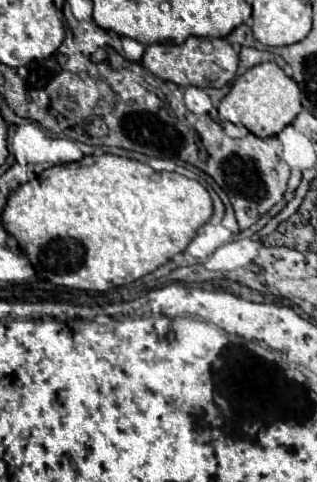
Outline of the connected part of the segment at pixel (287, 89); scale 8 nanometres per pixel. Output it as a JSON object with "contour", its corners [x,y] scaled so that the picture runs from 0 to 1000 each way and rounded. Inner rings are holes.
{"contour":[[[830,129],[785,141],[767,158],[754,158],[722,195],[691,216],[691,249],[735,253],[748,261],[773,261],[817,286],[868,282],[899,261],[912,261],[931,241],[950,232],[950,191],[943,178],[868,133]]]}

